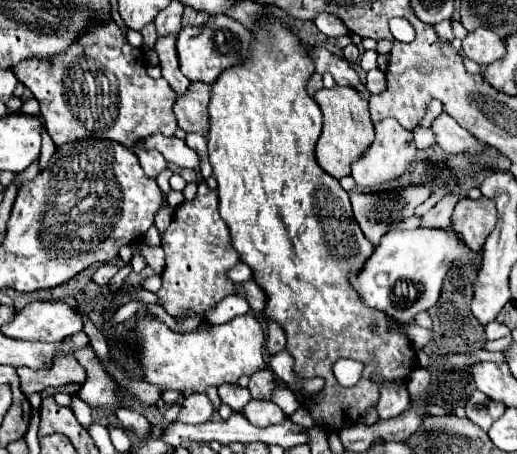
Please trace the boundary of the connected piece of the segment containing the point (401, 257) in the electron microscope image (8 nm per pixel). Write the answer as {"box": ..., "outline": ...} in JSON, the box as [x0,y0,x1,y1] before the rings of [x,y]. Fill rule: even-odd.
{"box":[349,227,481,323],"outline":[[[421,227],[409,230],[397,229],[391,233],[385,233],[381,237],[381,243],[373,249],[373,255],[365,261],[365,267],[361,267],[361,273],[349,277],[349,283],[357,291],[357,295],[361,295],[363,303],[369,303],[369,307],[373,307],[377,311],[385,311],[385,315],[389,315],[395,323],[409,323],[419,311],[427,311],[429,307],[433,307],[439,301],[441,283],[453,261],[461,261],[461,263],[471,261],[473,265],[479,265],[479,259],[481,259],[481,253],[469,251],[469,247],[459,239],[459,235],[455,231],[421,229]],[[407,283],[411,283],[415,289],[409,289]]]}

